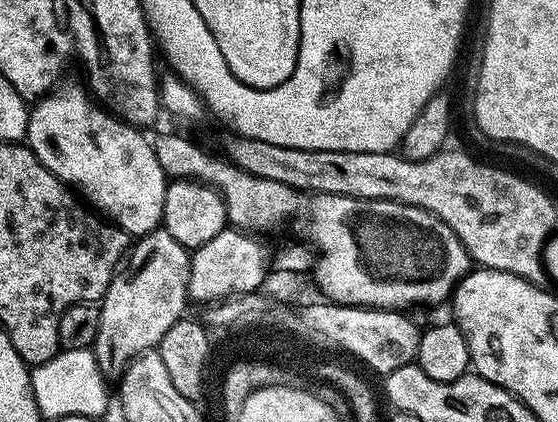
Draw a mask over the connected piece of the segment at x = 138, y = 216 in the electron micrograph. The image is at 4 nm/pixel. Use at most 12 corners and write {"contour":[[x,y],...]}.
{"contour":[[81,85],[29,111],[26,143],[131,237],[168,177],[141,129]]}

